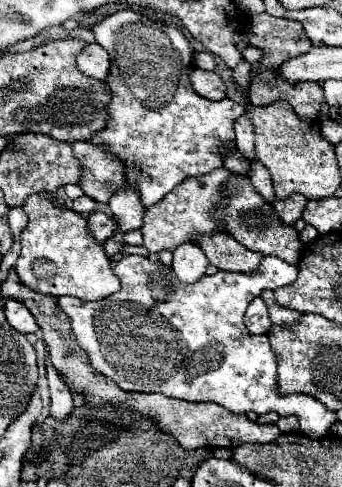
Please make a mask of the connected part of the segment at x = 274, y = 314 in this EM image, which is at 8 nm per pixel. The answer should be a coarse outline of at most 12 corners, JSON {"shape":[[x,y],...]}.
{"shape":[[264,290],[261,299],[269,309],[271,323],[293,325],[299,311],[279,305],[272,290]]}

